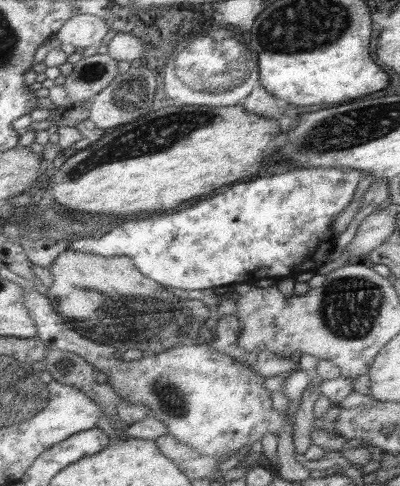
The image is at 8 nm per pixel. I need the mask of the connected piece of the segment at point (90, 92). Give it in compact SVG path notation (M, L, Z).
M107 53L82 57L73 64L61 86L70 99L70 106L91 100L117 76L117 61Z

